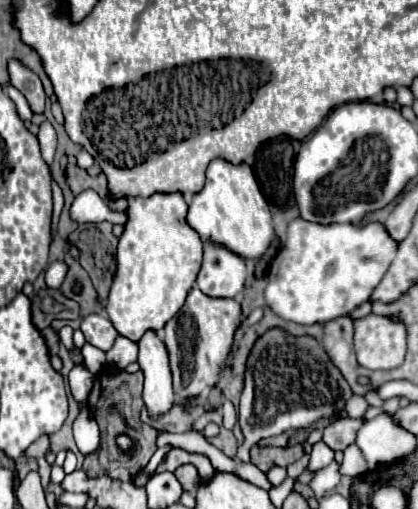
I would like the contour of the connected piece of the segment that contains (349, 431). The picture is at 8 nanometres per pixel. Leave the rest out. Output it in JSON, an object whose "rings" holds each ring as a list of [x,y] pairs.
{"rings":[[[338,418],[330,426],[324,428],[324,442],[334,450],[344,450],[348,444],[356,440],[358,428],[364,424],[364,420],[352,420],[352,418]]]}

